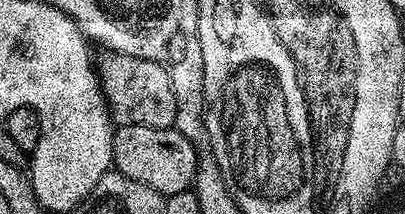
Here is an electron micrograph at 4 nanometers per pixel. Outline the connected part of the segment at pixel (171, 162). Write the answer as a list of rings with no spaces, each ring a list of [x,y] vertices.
[[[121,124],[112,134],[112,162],[115,171],[134,182],[142,182],[142,186],[150,186],[155,192],[167,198],[179,192],[187,192],[193,187],[198,171],[198,149],[192,140],[183,136],[175,126],[159,128]]]

